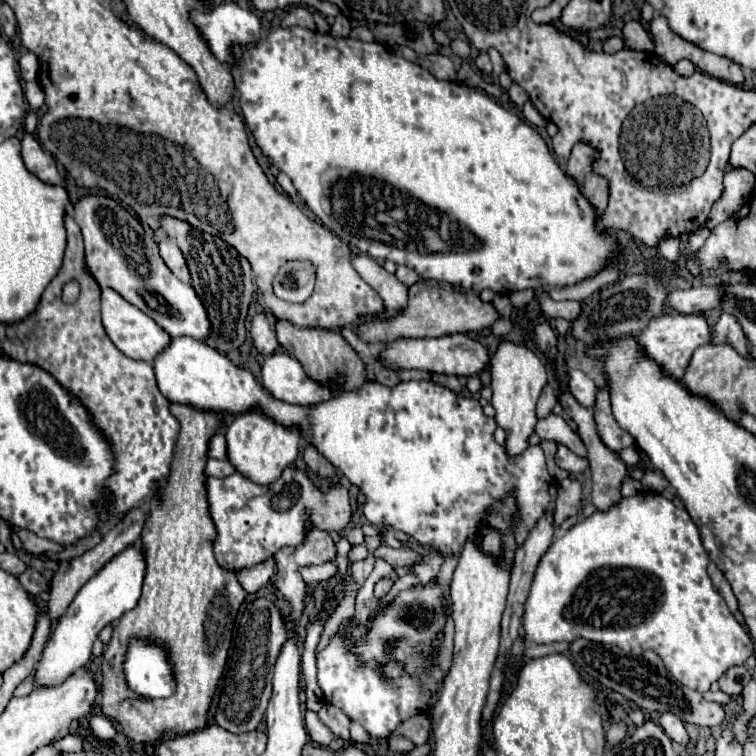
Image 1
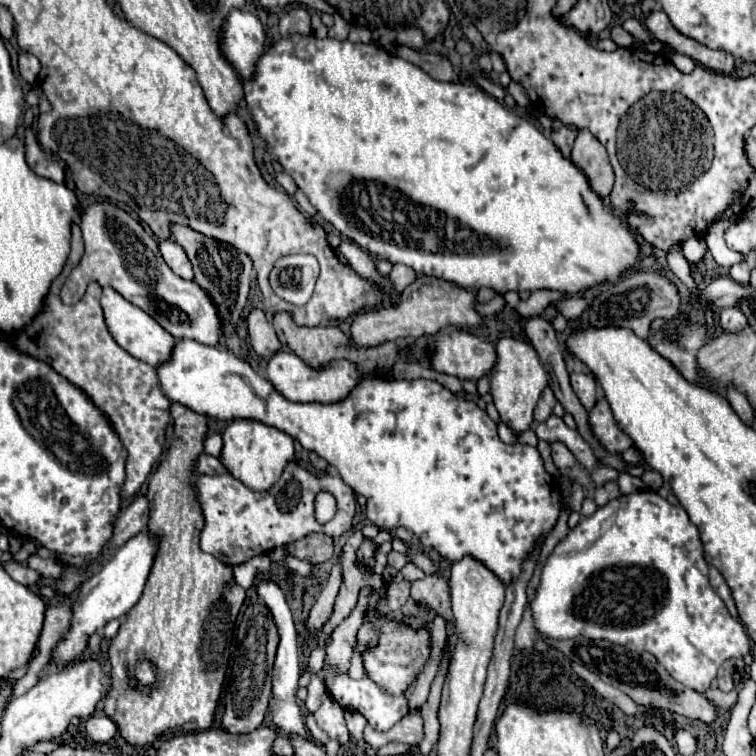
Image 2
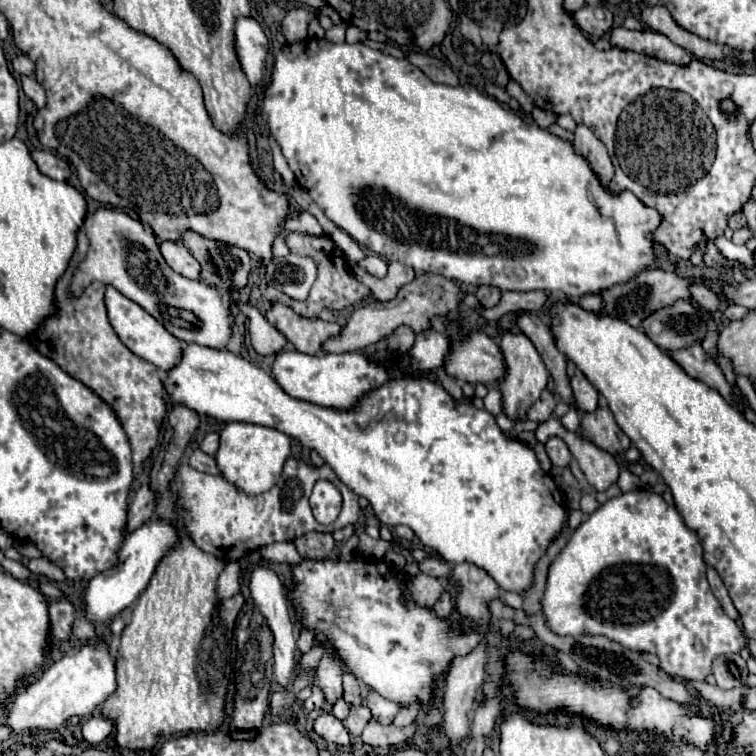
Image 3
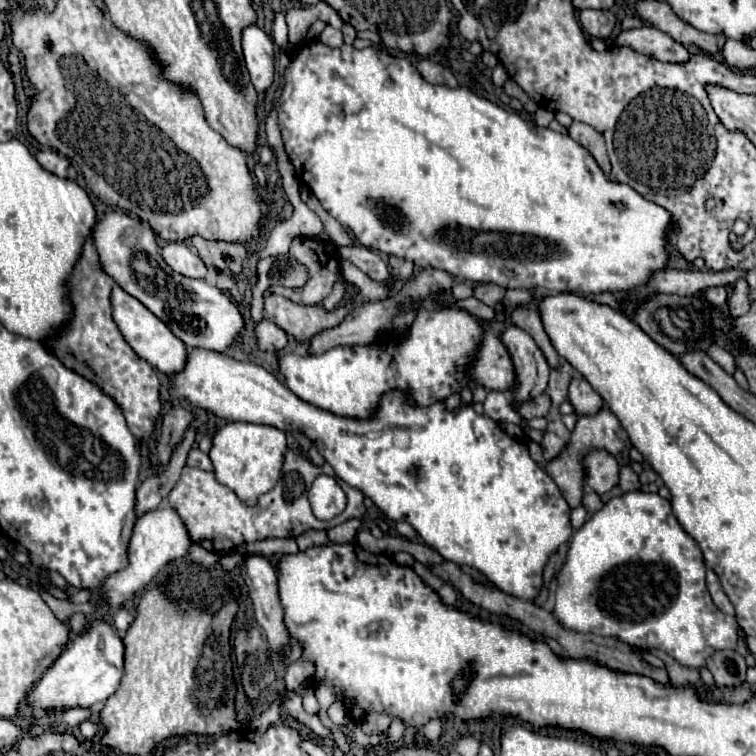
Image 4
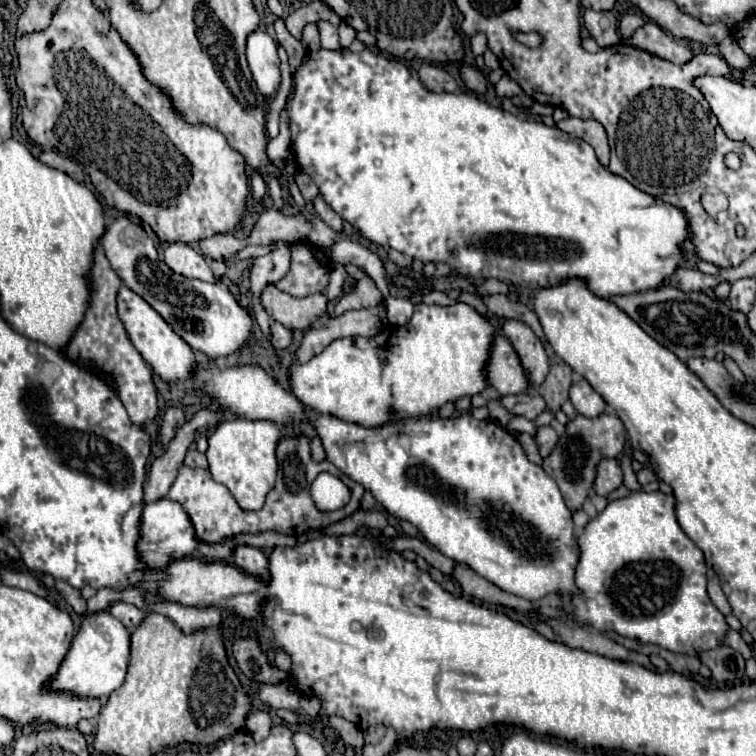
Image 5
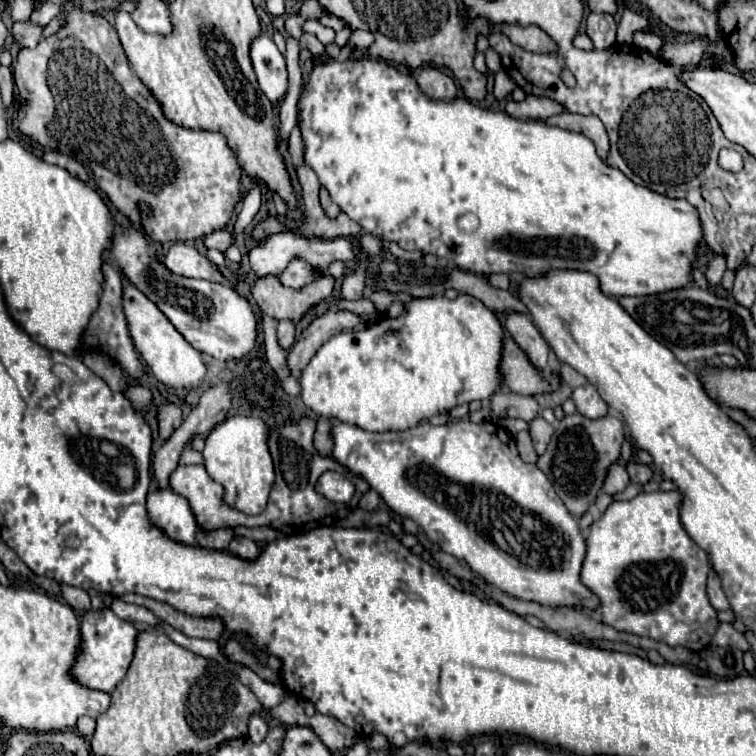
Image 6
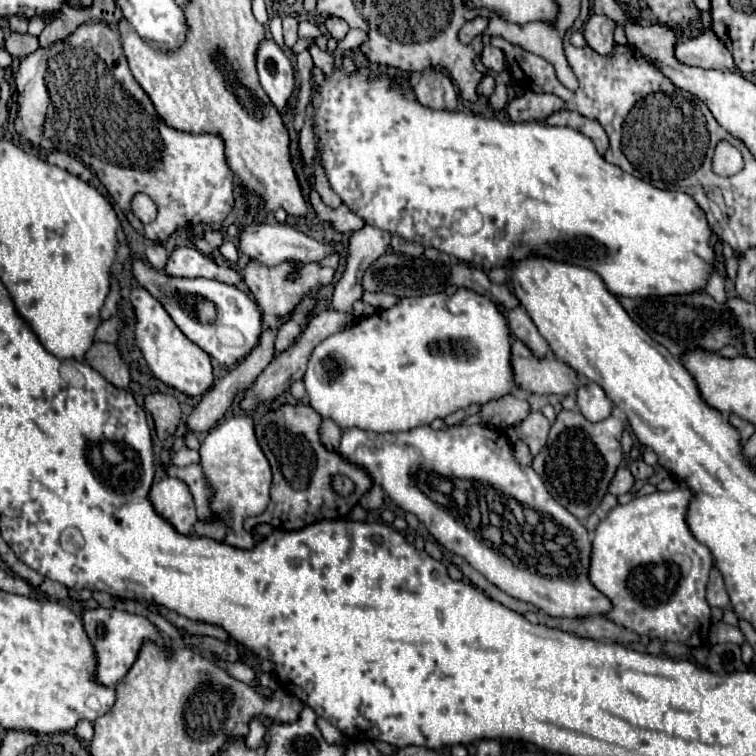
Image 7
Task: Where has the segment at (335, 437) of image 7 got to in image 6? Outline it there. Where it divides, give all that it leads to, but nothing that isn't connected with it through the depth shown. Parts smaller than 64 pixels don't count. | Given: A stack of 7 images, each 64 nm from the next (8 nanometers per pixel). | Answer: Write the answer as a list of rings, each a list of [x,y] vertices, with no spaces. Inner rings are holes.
[[[324,416],[318,420],[316,434],[314,434],[314,444],[316,444],[320,454],[324,454],[324,456],[332,454],[332,446],[334,446],[334,440],[332,440],[332,422],[328,418],[324,418]]]

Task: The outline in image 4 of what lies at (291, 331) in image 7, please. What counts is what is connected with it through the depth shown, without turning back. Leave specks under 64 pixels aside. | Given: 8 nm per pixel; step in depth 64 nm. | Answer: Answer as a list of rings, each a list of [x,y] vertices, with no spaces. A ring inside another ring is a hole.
[[[262,320],[256,324],[258,344],[262,350],[282,350],[288,344],[288,334],[270,320]]]

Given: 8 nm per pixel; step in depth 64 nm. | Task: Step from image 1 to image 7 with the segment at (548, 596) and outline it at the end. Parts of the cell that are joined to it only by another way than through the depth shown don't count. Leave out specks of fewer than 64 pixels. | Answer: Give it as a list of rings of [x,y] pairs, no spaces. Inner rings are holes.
[[[676,488],[670,492],[654,492],[648,496],[634,498],[628,504],[618,504],[608,512],[608,516],[598,524],[596,536],[592,540],[592,564],[590,564],[590,580],[596,588],[606,594],[614,606],[608,618],[628,630],[634,630],[640,636],[658,636],[662,640],[678,640],[688,646],[700,646],[708,638],[710,628],[710,606],[704,598],[708,572],[712,568],[710,550],[700,544],[686,522],[686,512],[690,506],[694,492],[690,488]],[[686,554],[692,560],[688,574],[672,574],[676,572],[674,556]]]

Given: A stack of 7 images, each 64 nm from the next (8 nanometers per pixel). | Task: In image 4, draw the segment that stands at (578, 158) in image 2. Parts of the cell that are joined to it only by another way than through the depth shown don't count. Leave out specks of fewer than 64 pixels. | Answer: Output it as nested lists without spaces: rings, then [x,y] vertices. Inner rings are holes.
[[[572,122],[568,126],[568,134],[592,152],[592,156],[596,158],[596,162],[600,164],[604,174],[610,174],[610,160],[606,154],[606,142],[604,142],[604,136],[596,128],[592,128],[590,124],[584,124],[584,122]]]

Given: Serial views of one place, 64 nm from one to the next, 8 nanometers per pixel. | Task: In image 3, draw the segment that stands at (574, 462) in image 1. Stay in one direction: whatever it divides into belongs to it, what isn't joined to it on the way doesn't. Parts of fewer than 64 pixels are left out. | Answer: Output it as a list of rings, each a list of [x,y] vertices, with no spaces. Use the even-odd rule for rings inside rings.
[[[552,436],[552,438],[548,438],[548,442],[546,442],[544,446],[546,446],[546,454],[548,454],[548,458],[550,458],[550,462],[552,462],[554,466],[570,464],[572,454],[570,454],[570,450],[568,450],[568,444],[566,444],[562,438]]]

